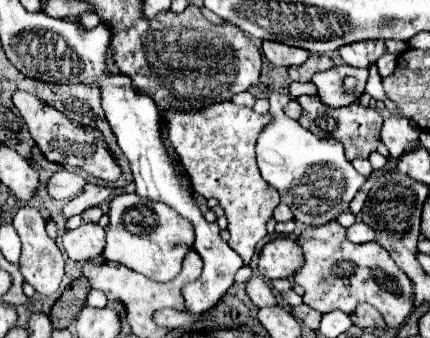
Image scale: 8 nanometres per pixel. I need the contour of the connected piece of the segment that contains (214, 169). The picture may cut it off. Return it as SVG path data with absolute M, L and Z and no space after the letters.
M222 101L222 103L212 103L206 105L204 109L192 109L192 111L182 111L182 109L168 109L166 111L166 127L168 127L168 139L174 147L174 151L178 153L182 165L186 167L188 175L192 177L192 187L198 195L210 199L216 197L220 201L220 205L226 211L226 219L228 219L228 231L230 231L230 239L228 245L242 257L242 261L248 265L254 249L258 245L260 239L266 237L266 223L272 217L272 211L278 207L280 203L280 193L276 193L276 189L272 189L258 171L256 165L256 137L260 135L260 129L264 129L264 125L268 125L270 115L258 115L254 109L250 107L238 107L232 101Z

